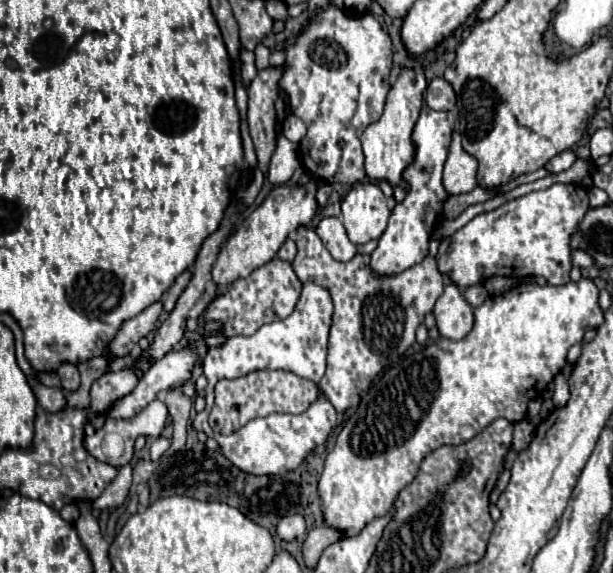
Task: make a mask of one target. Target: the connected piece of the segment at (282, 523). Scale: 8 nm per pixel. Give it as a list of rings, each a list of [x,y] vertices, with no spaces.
[[[286,515],[278,521],[276,525],[276,535],[282,539],[282,541],[294,541],[302,535],[306,535],[306,523],[300,515]]]

